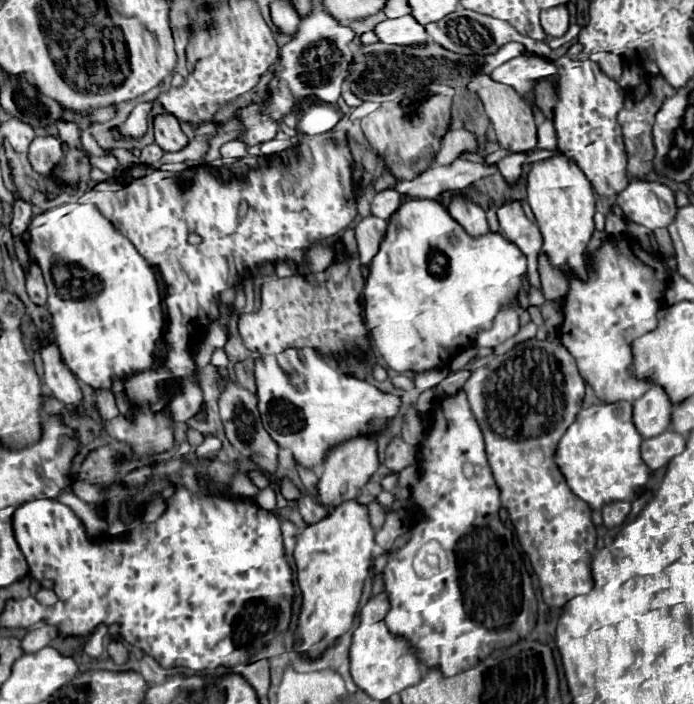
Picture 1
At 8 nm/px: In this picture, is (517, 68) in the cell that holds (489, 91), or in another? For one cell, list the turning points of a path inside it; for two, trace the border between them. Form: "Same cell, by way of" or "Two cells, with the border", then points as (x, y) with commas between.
Two cells, with the border (489, 75), (495, 82), (511, 86), (517, 94), (527, 98)

